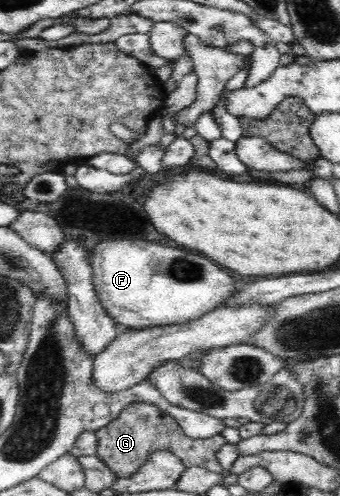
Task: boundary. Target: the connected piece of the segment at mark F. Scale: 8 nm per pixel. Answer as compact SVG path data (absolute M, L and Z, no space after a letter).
M146 240L100 242L90 254L90 263L99 301L118 329L190 322L223 304L240 288L228 270L210 259Z

